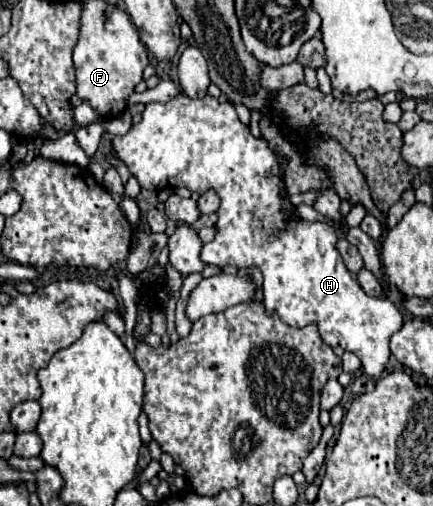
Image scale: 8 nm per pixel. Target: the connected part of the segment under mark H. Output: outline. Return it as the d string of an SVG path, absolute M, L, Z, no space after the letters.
M178 95L178 97L174 97L174 99L168 101L168 103L148 103L146 109L144 109L144 113L142 113L142 121L140 121L138 125L132 125L132 129L130 129L126 135L114 137L114 135L108 135L108 133L106 133L106 137L112 141L114 151L116 151L118 157L126 163L126 167L130 169L130 173L138 179L138 183L140 183L142 189L160 191L160 189L178 189L178 187L186 187L186 189L198 191L198 193L204 193L204 191L208 191L208 189L214 189L214 191L220 195L220 209L218 209L218 223L216 223L218 235L216 235L216 239L214 239L212 243L206 243L206 245L204 245L204 249L202 249L202 261L204 261L204 263L208 263L208 265L236 265L238 269L260 267L260 269L262 269L262 275L264 275L264 285L262 285L264 299L262 299L262 301L264 301L264 307L266 307L268 313L276 313L276 315L278 315L286 325L290 325L290 327L306 327L306 325L316 323L316 325L318 325L320 339L322 339L326 345L330 345L330 347L340 345L344 351L354 353L354 355L362 361L362 371L364 371L364 375L368 375L368 377L372 377L372 379L378 379L378 377L382 375L382 371L386 369L386 363L388 363L388 359L390 359L390 347L388 347L390 337L392 337L396 331L400 331L400 329L402 329L402 323L404 323L400 309L398 309L390 299L372 297L372 295L366 295L366 293L362 291L362 287L356 283L356 279L354 279L354 277L348 273L348 269L344 267L344 261L342 261L340 253L338 253L336 247L334 247L336 241L338 241L338 235L336 235L336 231L334 231L334 227L332 227L330 223L318 223L318 221L316 221L316 223L308 223L308 221L298 219L296 213L292 215L292 219L288 219L288 217L284 217L284 215L280 213L282 205L292 207L286 199L278 197L278 191L284 187L284 181L282 181L282 163L280 163L280 159L268 149L266 141L254 139L254 137L250 135L250 129L244 127L244 125L240 123L240 119L238 119L236 109L234 109L232 103L218 103L218 99L214 99L214 97L210 97L210 95L206 95L204 99L190 99L190 97L186 97L186 95Z

